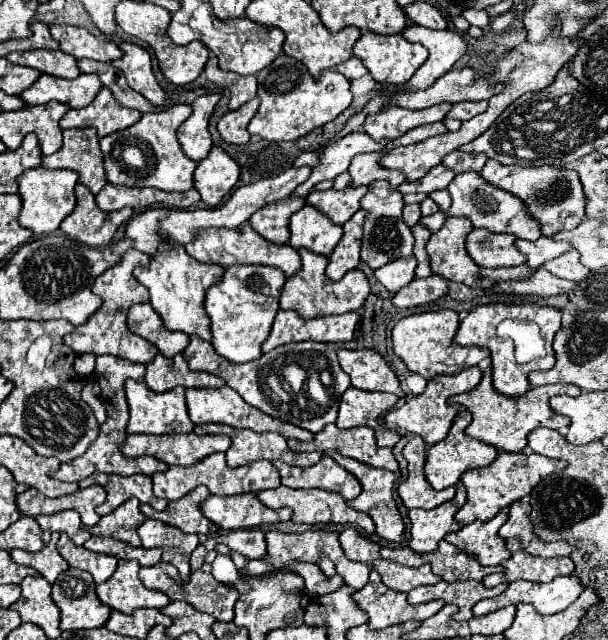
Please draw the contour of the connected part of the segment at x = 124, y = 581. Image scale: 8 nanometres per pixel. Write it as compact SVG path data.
M119 561L117 571L101 585L97 585L97 597L115 611L131 615L141 607L157 607L163 609L171 603L171 599L161 591L145 589L137 577L139 573L137 561Z

